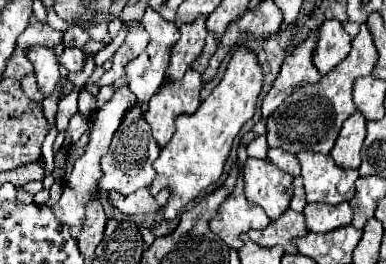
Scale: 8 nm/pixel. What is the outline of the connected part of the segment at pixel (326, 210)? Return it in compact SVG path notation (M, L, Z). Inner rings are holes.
M308 203L304 207L304 217L306 217L306 227L310 231L328 233L352 221L352 207L350 203L340 203L340 205Z

